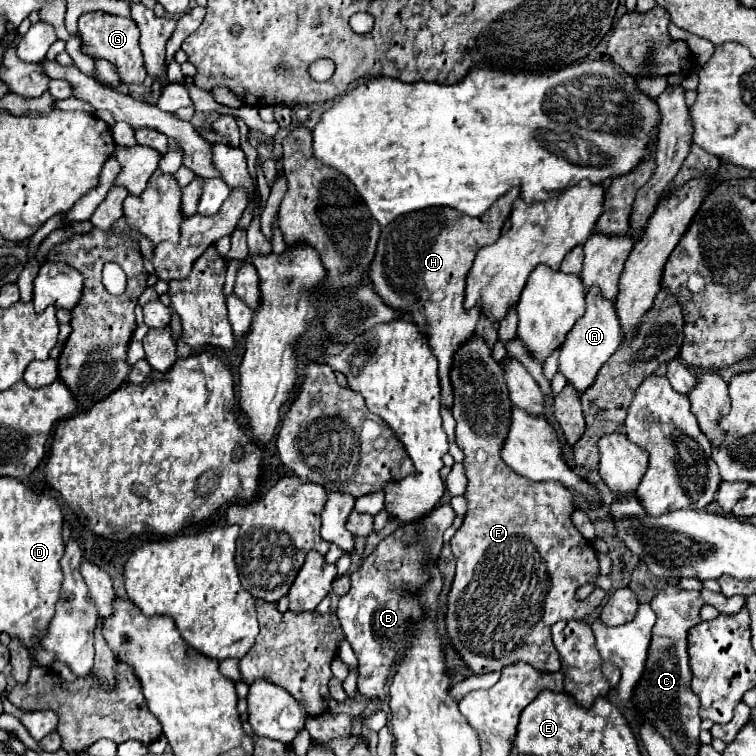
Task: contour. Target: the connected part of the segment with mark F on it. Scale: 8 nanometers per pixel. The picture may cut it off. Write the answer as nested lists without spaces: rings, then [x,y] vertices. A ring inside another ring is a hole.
[[[478,334],[468,338],[456,350],[450,368],[450,384],[454,392],[452,414],[456,418],[456,444],[464,452],[462,464],[468,476],[464,494],[468,512],[450,540],[456,556],[456,576],[446,604],[448,638],[472,674],[496,672],[516,662],[526,662],[542,672],[558,672],[562,662],[552,644],[550,626],[564,618],[584,620],[584,616],[588,616],[606,596],[602,588],[596,588],[588,598],[576,598],[576,590],[584,584],[592,584],[598,576],[596,550],[570,522],[574,498],[568,488],[552,482],[524,480],[502,462],[500,450],[510,430],[512,402],[508,398],[504,366],[492,358],[488,342]]]

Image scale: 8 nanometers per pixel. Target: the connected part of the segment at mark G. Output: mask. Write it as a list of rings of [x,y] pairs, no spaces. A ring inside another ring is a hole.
[[[88,12],[82,14],[78,20],[78,30],[80,30],[80,40],[82,40],[82,52],[92,54],[92,56],[100,56],[110,60],[112,64],[116,64],[122,82],[126,84],[140,84],[146,78],[146,68],[144,68],[144,60],[142,60],[142,50],[138,46],[138,26],[134,20],[130,18],[122,18],[122,16],[114,16],[114,14],[106,14],[106,12]]]

